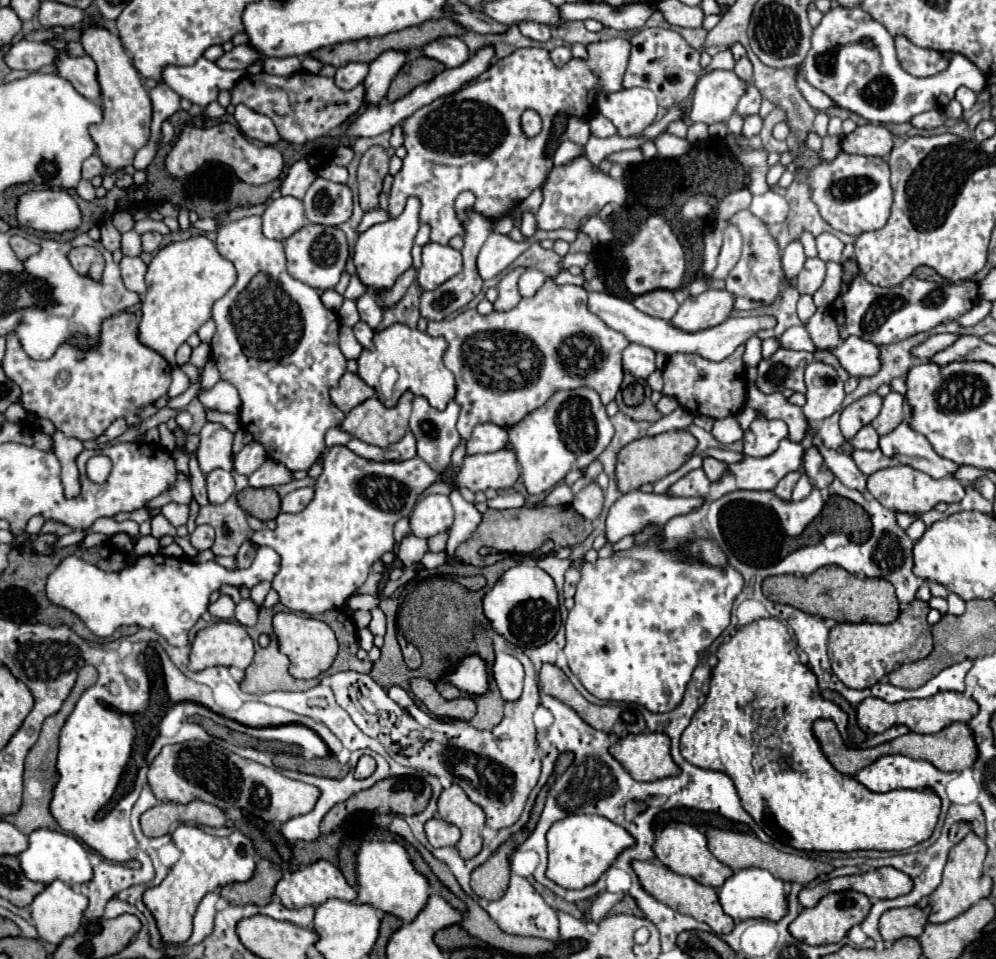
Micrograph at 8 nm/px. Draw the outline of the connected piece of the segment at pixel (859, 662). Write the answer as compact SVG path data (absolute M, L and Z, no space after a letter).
M914 600L892 624L850 624L842 622L830 628L828 648L832 652L832 670L848 688L870 688L886 674L902 664L926 658L932 652L932 634L926 622L930 606L924 600Z

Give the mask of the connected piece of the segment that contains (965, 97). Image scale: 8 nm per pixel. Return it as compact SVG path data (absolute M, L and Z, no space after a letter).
M962 86L962 88L956 92L956 100L962 104L964 110L970 110L970 108L974 106L974 102L976 102L976 94L974 94L972 90L968 90L968 88Z

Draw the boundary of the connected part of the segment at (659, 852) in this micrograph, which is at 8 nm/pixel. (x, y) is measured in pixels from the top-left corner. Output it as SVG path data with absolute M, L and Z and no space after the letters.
M690 824L666 826L662 830L662 834L656 838L652 850L654 850L656 858L664 866L668 866L672 872L682 874L682 876L690 876L696 882L712 886L712 888L720 888L720 884L724 884L724 880L728 880L728 876L732 876L732 870L710 854L706 835L694 826L690 826Z

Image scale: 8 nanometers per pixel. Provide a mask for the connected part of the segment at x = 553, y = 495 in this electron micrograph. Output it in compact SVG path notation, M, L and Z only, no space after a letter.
M558 484L546 498L544 504L546 506L560 506L560 504L570 504L572 502L572 490L566 484Z

